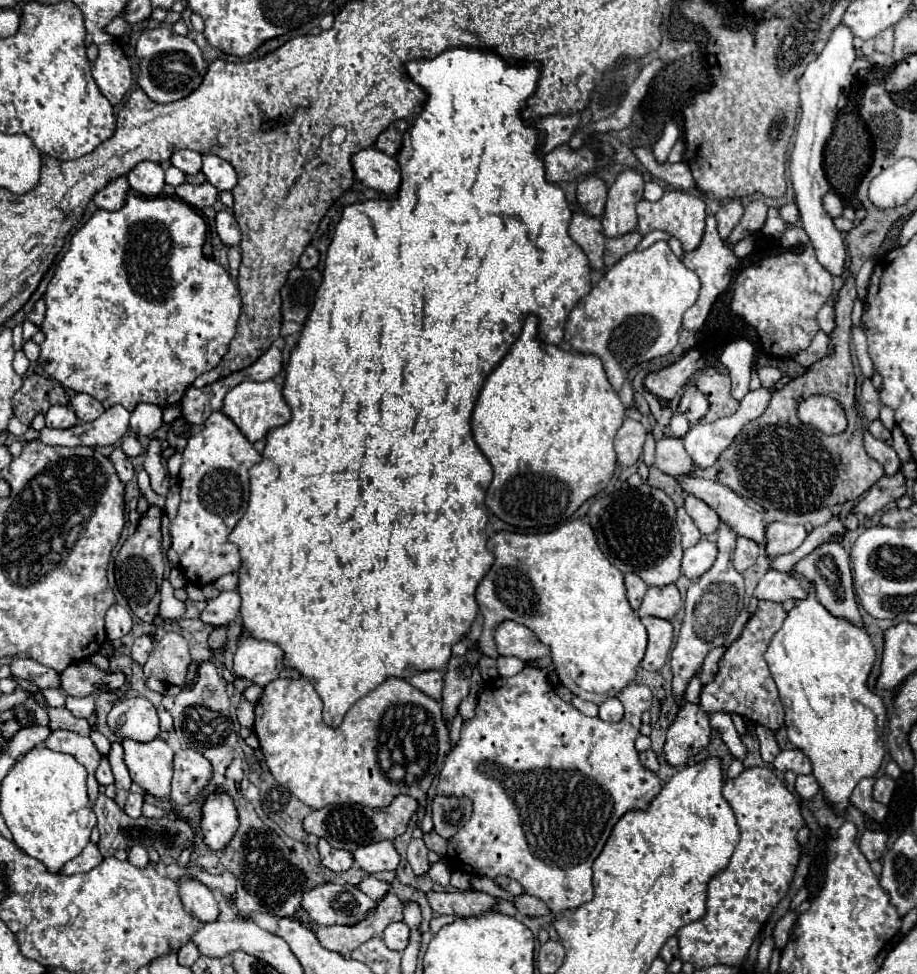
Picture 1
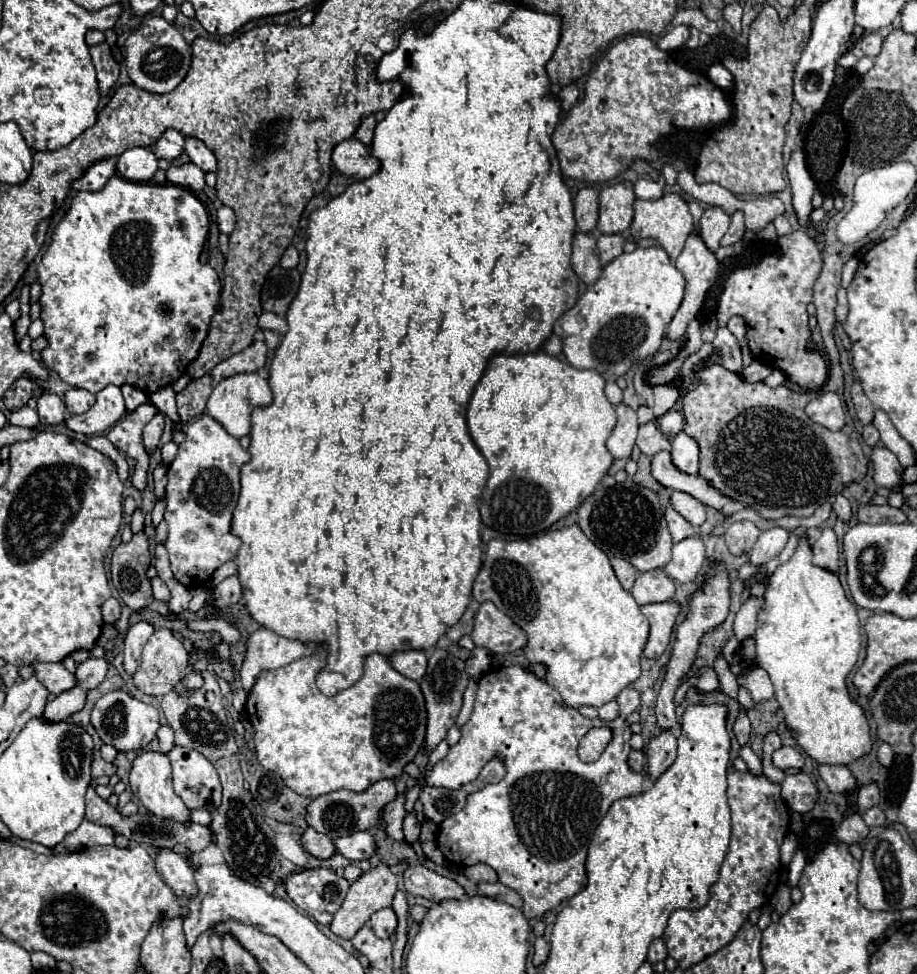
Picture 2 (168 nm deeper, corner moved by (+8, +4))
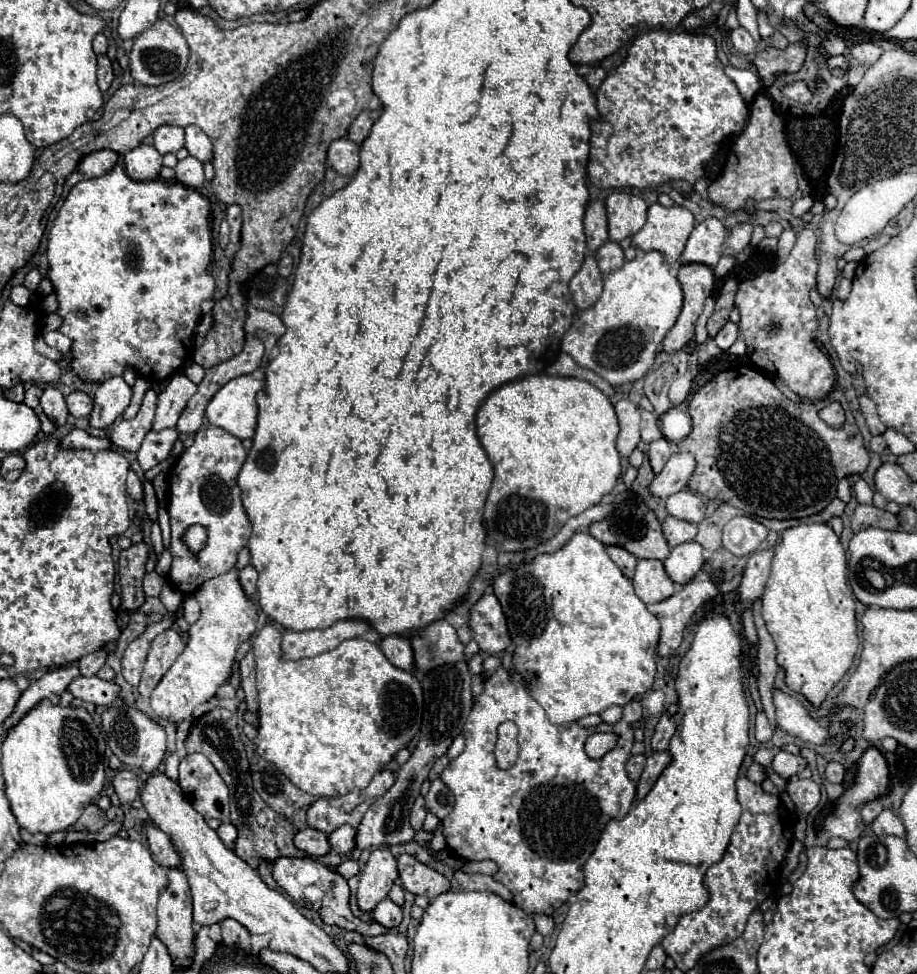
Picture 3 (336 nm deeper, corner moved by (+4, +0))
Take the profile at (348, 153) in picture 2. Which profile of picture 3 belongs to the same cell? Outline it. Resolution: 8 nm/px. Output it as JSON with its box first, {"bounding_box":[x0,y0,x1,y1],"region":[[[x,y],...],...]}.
{"bounding_box":[327,137,359,175],"region":[[[347,137],[331,141],[327,149],[327,163],[339,175],[353,175],[359,167],[359,145]]]}

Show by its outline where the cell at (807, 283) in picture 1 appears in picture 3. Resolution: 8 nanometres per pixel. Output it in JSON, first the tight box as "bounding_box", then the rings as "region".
{"bounding_box":[735,229,835,399],"region":[[[811,229],[797,235],[797,243],[789,259],[759,277],[739,283],[735,305],[741,311],[739,337],[747,345],[751,361],[781,379],[793,393],[803,399],[825,399],[835,387],[835,371],[829,357],[815,343],[817,315],[809,299],[817,277],[817,237]]]}

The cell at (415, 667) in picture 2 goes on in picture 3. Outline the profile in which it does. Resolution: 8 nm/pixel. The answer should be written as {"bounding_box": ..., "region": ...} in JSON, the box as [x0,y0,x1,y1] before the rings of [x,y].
{"bounding_box":[379,635,413,671],"region":[[[401,635],[383,637],[383,641],[379,641],[379,647],[395,667],[413,671],[411,669],[411,643],[407,637],[401,637]]]}

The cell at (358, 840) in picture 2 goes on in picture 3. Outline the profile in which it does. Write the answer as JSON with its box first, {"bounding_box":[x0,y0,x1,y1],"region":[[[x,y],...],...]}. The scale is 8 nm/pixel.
{"bounding_box":[329,825,355,855],"region":[[[341,825],[329,835],[331,849],[341,855],[351,855],[355,849],[355,829],[351,825]]]}

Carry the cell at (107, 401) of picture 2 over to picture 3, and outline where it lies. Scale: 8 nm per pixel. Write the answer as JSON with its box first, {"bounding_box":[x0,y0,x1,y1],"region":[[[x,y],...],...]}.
{"bounding_box":[91,375,131,429],"region":[[[121,375],[103,381],[93,397],[95,405],[91,411],[91,427],[107,429],[113,421],[127,409],[131,401],[131,387],[125,383]]]}

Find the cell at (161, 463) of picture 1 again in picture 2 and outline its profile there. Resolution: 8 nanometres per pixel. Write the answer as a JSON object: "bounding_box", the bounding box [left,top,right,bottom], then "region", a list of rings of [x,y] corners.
{"bounding_box":[143,415,165,455],"region":[[[155,415],[143,429],[143,445],[147,449],[147,453],[151,455],[157,445],[159,445],[159,439],[161,439],[161,433],[163,433],[163,425],[165,425],[165,417],[163,415]]]}

